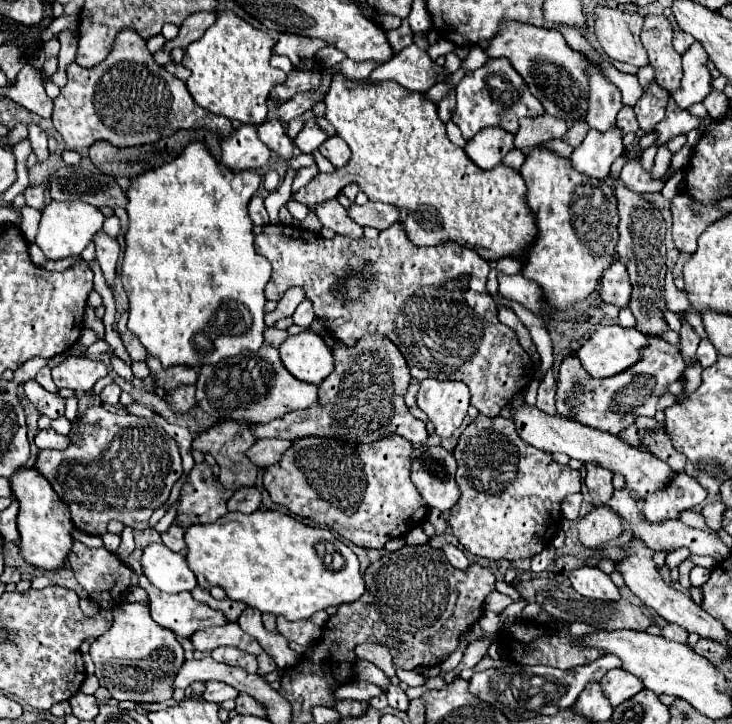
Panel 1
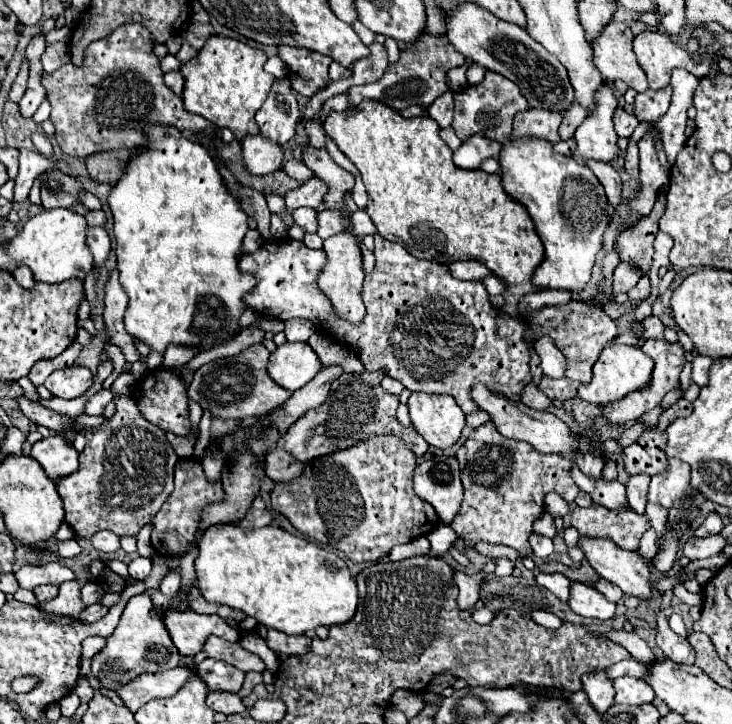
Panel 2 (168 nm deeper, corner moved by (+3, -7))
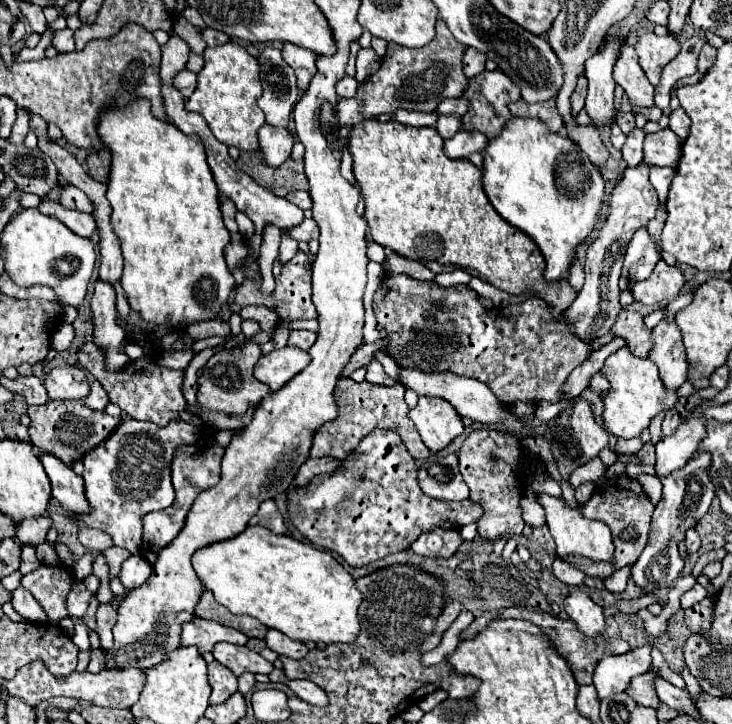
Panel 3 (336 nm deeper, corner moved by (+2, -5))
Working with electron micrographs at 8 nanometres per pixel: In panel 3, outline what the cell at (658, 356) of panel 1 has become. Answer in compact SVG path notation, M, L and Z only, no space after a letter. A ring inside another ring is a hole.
M661 320L653 328L653 350L649 358L661 370L661 378L669 390L679 388L687 380L687 358L681 330L673 320Z

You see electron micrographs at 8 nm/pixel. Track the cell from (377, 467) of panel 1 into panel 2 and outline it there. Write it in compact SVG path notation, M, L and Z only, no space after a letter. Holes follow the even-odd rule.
M374 436L362 444L346 450L338 450L306 462L304 472L294 482L278 482L270 494L272 510L280 512L290 524L306 536L316 538L344 552L352 562L376 562L390 554L398 544L406 544L422 534L428 534L438 524L436 512L428 502L418 498L412 490L412 474L416 468L414 452L396 436ZM288 494L288 504L280 502L280 496Z

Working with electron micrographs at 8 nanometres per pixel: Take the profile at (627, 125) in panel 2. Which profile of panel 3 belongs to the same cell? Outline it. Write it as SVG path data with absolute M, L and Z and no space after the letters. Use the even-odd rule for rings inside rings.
M627 112L627 114L617 114L615 122L619 124L619 128L621 128L625 134L629 134L629 132L635 128L635 118L633 118L631 112Z

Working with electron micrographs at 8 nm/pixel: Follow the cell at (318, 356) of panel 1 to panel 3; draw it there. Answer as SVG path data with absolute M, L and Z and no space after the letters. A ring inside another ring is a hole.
M291 346L273 350L267 356L261 356L255 364L253 376L267 384L271 390L283 388L295 374L299 374L311 362L309 354L303 350L295 350Z

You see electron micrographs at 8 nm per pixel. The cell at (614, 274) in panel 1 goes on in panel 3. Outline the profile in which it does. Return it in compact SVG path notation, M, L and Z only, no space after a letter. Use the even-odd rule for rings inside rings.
M639 228L629 244L629 250L625 254L623 272L619 278L621 290L631 290L631 286L651 274L655 264L661 260L659 248L649 236L647 228Z

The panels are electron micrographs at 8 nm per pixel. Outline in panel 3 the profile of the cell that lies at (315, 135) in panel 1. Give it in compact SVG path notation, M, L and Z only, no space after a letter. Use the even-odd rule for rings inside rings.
M441 18L437 20L437 34L431 44L415 50L399 44L389 44L387 54L381 60L381 68L359 86L357 96L351 98L351 102L337 102L337 116L333 114L331 106L323 106L323 128L333 128L337 120L341 122L341 126L347 126L349 122L375 118L379 114L391 114L397 108L435 112L441 100L459 98L469 86L469 78L463 74L463 54L465 46L453 38Z

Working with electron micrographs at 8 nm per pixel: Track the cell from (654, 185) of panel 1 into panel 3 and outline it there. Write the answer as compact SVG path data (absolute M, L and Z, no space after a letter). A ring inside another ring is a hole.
M633 128L633 132L627 134L627 142L623 144L621 152L629 166L637 166L643 160L643 136L645 132L641 128Z

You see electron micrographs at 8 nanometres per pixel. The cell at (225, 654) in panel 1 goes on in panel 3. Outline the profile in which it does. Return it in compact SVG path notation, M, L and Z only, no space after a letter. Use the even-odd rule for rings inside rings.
M211 662L207 670L207 680L211 686L209 704L223 704L231 694L237 692L237 676L231 674L223 664Z

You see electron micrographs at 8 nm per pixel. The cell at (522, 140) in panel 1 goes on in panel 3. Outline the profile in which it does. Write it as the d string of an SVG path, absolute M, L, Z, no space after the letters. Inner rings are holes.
M555 98L545 100L545 102L537 102L537 104L529 104L523 100L511 102L509 106L513 116L523 116L523 118L539 118L541 122L545 122L549 126L549 130L561 132L563 130L563 122L559 118L559 112L555 110Z

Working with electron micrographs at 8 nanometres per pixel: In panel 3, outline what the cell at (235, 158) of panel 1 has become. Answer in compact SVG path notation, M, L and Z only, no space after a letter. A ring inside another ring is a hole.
M265 124L259 130L259 144L261 152L265 154L265 160L269 166L279 166L291 156L293 148L293 132L289 128L275 128Z

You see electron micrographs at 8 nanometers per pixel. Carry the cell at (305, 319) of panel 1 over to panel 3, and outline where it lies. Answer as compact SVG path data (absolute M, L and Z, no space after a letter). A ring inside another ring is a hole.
M291 330L287 346L309 350L313 346L313 342L315 342L315 332L309 332L309 330Z

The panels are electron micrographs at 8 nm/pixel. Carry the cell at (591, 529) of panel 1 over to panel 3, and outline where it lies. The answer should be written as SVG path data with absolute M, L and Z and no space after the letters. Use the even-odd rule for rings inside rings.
M629 476L609 478L607 482L603 482L601 486L597 486L597 490L593 492L591 500L581 506L581 512L583 512L585 518L599 520L599 522L603 522L603 524L607 524L611 528L613 544L615 544L613 562L595 562L589 558L573 554L564 557L564 560L583 571L586 575L598 577L601 580L608 578L614 571L623 568L623 566L633 564L635 558L639 558L639 554L643 552L643 548L649 542L653 508L655 506L649 502L647 494L643 492L641 484L635 478L629 478ZM609 488L613 488L613 490L609 490Z

